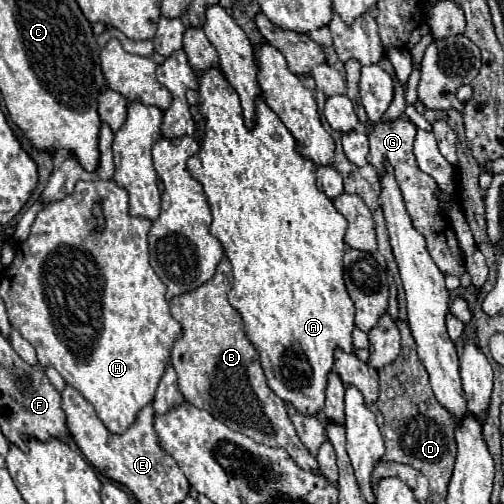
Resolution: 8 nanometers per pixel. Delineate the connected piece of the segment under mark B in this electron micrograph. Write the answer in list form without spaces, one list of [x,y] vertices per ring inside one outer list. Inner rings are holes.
[[[223,257],[209,283],[169,301],[173,319],[183,327],[183,335],[175,341],[171,351],[171,365],[179,377],[179,391],[185,401],[197,409],[209,411],[229,429],[239,431],[261,445],[287,449],[287,453],[291,453],[291,457],[295,457],[303,469],[315,469],[315,473],[319,473],[315,457],[307,453],[305,445],[295,433],[295,427],[291,425],[285,403],[267,387],[263,369],[259,365],[259,355],[245,337],[239,313],[227,301],[231,283],[231,263]]]

